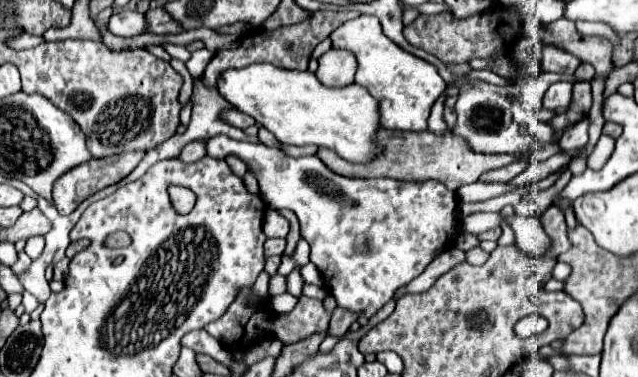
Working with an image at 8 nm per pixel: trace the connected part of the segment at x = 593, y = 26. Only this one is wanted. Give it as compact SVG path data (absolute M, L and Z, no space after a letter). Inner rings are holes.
M578 21L576 23L578 31L582 35L604 35L604 37L610 37L610 41L616 45L618 43L618 35L612 31L610 25L604 25L604 23L592 23L592 21Z

